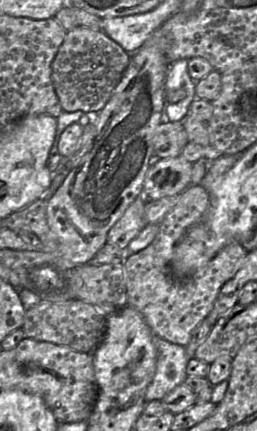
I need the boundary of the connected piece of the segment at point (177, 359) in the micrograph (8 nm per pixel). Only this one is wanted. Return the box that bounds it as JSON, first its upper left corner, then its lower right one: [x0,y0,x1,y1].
[146,336,192,402]

